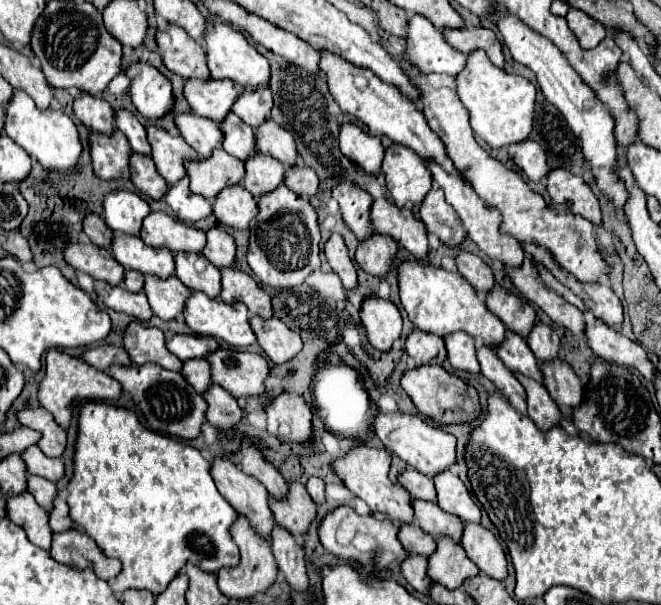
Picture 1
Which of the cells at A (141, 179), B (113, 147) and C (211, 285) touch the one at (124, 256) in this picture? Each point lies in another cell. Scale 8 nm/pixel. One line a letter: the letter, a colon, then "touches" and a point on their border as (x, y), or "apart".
A: apart
B: apart
C: touches (175, 264)

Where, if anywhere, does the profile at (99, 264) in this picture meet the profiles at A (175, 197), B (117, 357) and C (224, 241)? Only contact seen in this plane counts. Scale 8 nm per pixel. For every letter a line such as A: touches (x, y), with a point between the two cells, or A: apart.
A: apart
B: apart
C: apart

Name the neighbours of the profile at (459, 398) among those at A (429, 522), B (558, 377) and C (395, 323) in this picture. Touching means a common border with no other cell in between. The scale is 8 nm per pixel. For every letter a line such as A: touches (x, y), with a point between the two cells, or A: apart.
A: apart
B: apart
C: apart

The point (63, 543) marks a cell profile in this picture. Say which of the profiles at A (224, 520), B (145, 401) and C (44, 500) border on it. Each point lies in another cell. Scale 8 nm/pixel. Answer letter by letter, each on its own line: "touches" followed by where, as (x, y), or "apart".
A: touches (102, 551)
B: apart
C: apart

